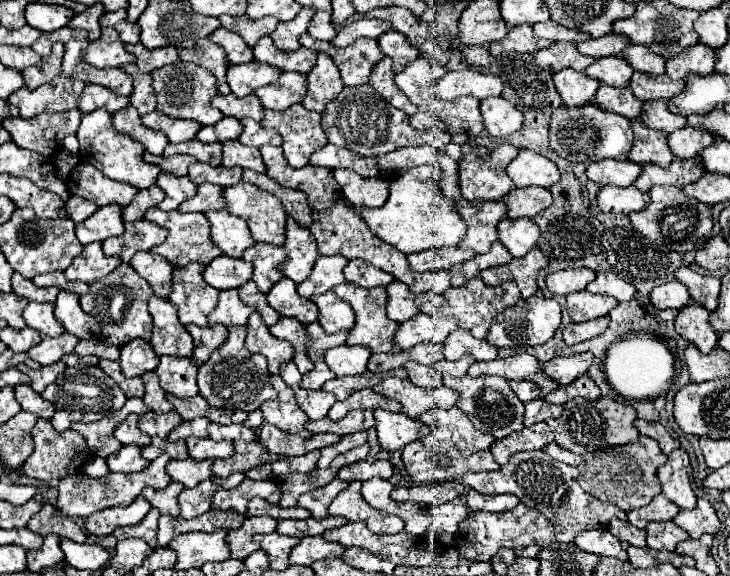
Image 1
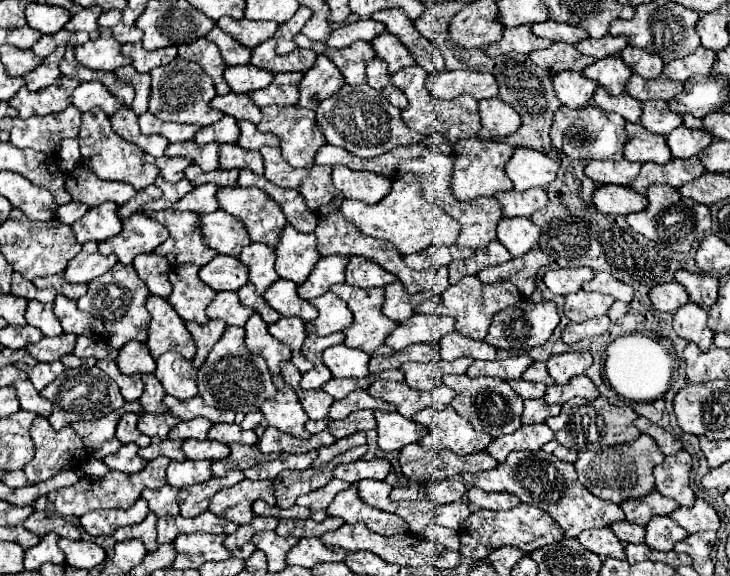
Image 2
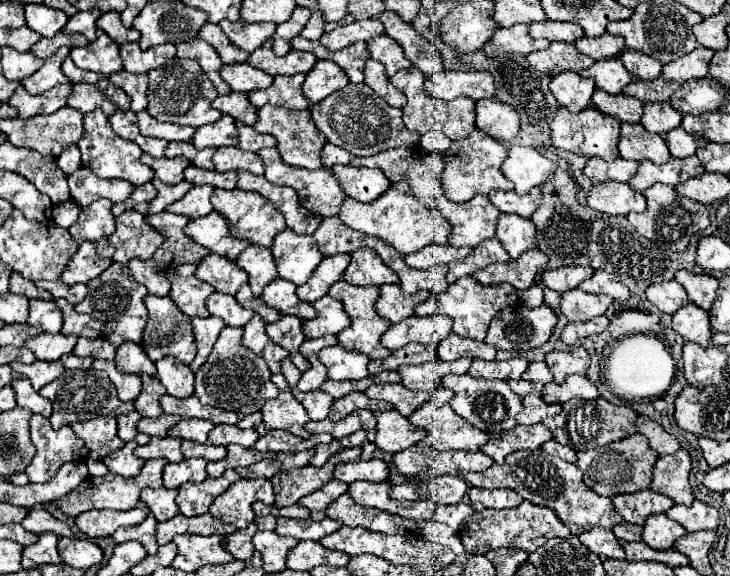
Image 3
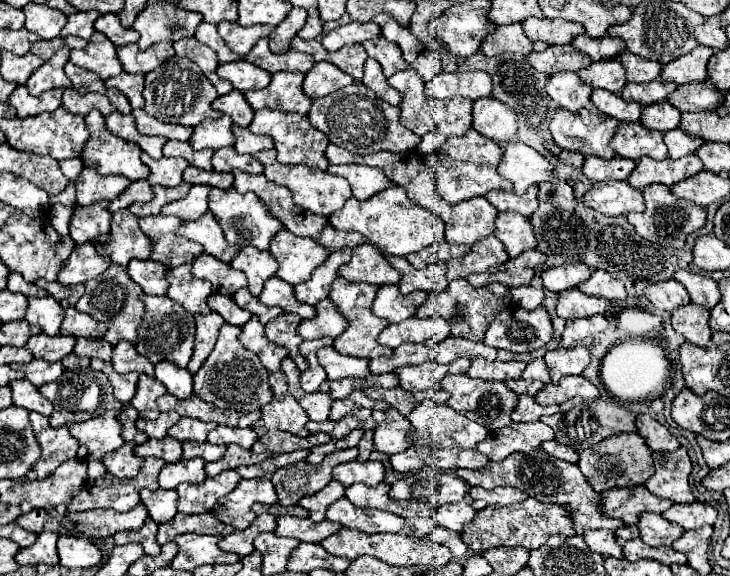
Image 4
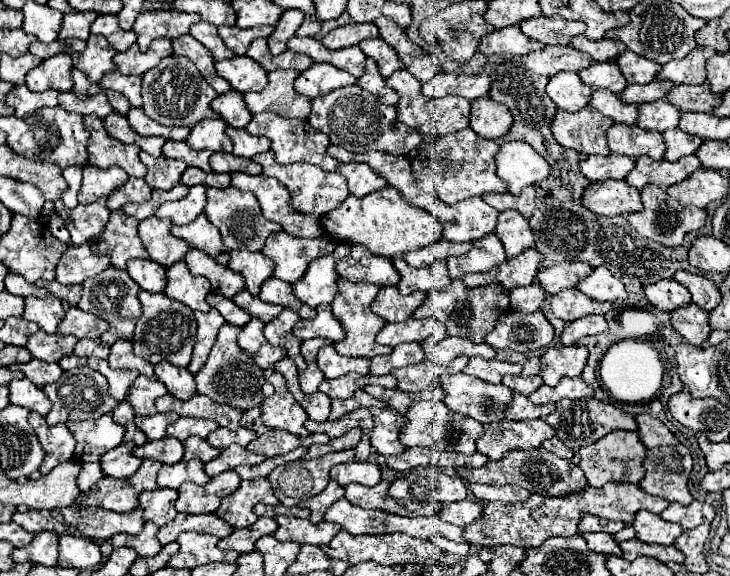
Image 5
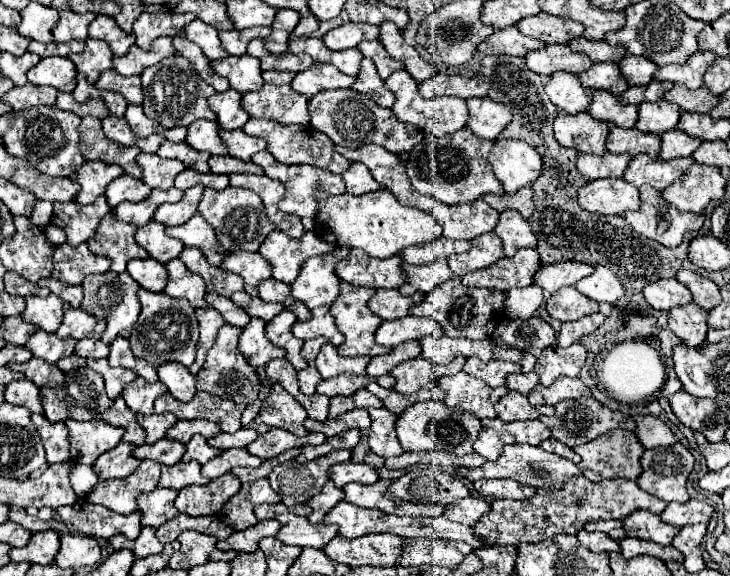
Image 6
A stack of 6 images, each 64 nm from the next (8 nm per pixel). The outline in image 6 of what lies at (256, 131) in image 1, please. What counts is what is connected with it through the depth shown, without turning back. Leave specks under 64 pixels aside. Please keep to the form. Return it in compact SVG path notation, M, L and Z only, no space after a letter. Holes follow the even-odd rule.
M220 130L220 138L228 146L228 152L240 160L250 160L256 152L266 148L266 142L262 138L248 136L242 130Z

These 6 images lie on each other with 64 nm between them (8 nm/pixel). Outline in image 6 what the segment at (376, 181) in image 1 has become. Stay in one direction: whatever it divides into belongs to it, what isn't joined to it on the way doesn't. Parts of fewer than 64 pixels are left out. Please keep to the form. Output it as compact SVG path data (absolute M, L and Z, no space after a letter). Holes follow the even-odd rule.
M360 162L350 164L350 168L344 170L342 178L346 182L346 192L348 194L358 194L360 196L360 194L368 194L368 192L374 192L374 190L380 188L380 184L372 178L370 170Z

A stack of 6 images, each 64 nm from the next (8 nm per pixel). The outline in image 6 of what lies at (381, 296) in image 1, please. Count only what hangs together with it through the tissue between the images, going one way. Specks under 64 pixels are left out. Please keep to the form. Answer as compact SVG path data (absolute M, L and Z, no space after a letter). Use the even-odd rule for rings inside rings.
M340 282L340 296L334 300L330 306L330 314L336 320L338 330L346 336L344 344L338 346L340 356L378 356L378 354L388 354L390 348L378 346L374 342L374 332L382 324L382 318L372 314L368 308L368 300L374 296L374 288L364 288L364 286L352 286L348 282Z

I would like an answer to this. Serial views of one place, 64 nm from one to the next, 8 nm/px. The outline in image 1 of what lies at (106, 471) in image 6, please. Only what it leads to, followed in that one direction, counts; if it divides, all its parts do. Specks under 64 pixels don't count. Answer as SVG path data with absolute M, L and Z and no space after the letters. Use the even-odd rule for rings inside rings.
M122 446L116 454L108 456L110 472L140 472L150 462L142 458L142 450L138 446Z

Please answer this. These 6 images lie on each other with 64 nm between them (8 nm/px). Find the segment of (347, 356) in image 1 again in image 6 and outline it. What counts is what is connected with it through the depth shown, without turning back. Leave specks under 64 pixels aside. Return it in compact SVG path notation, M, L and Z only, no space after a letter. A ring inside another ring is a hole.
M324 344L324 348L318 352L316 358L316 368L322 374L322 378L334 378L344 372L354 372L354 374L366 374L366 364L370 358L344 358L338 356L334 344Z

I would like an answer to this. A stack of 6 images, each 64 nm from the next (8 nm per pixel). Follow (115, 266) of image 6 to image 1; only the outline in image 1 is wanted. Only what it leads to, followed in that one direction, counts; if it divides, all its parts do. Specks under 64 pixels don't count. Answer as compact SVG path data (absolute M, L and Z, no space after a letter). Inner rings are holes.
M148 220L128 222L126 232L118 238L110 238L102 242L104 254L120 256L122 262L130 262L130 258L140 250L152 250L154 246L162 244L168 236L166 228L160 228Z

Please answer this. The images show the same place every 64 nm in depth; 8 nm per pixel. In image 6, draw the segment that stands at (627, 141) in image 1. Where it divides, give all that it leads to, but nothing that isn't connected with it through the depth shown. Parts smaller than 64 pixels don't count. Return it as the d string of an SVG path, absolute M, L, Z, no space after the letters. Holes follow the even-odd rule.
M560 112L554 120L554 136L566 148L574 148L584 154L604 154L608 122L594 120L588 112Z

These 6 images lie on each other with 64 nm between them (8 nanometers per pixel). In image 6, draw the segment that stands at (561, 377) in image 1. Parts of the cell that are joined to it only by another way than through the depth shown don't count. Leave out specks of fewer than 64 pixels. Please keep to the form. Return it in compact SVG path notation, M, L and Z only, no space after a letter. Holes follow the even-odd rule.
M572 344L568 348L548 346L538 354L536 374L544 386L550 386L560 376L578 376L586 362L586 348L582 344Z

